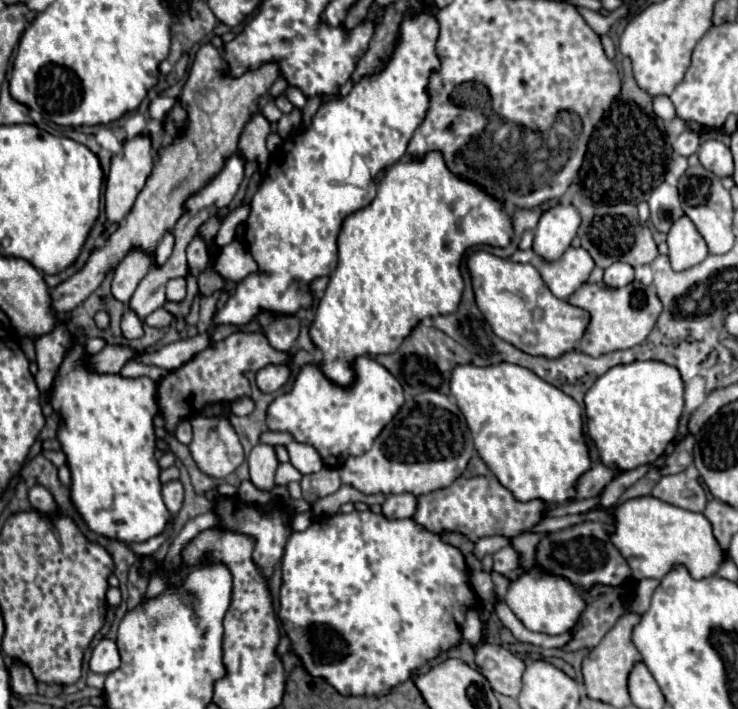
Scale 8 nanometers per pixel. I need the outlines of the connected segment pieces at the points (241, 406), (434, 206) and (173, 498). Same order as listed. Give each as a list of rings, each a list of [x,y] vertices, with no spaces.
[[[250,397],[238,398],[231,405],[231,413],[238,416],[246,416],[253,411],[254,402]]]
[[[430,152],[428,156],[424,156],[424,160],[400,160],[394,166],[390,166],[378,184],[378,194],[372,200],[372,204],[368,204],[368,208],[362,208],[360,212],[354,212],[352,216],[348,216],[348,220],[344,220],[340,236],[338,236],[338,266],[330,276],[328,292],[324,292],[324,296],[318,304],[318,310],[316,310],[314,324],[310,326],[310,338],[316,344],[316,348],[322,350],[320,370],[324,372],[324,376],[328,380],[332,380],[336,386],[348,388],[356,382],[356,372],[354,372],[356,358],[360,358],[360,356],[374,358],[380,354],[394,354],[400,348],[402,340],[406,336],[410,336],[410,332],[418,326],[420,320],[456,312],[456,308],[460,304],[462,288],[464,288],[464,282],[460,276],[460,262],[462,262],[464,252],[478,244],[506,246],[510,240],[512,240],[512,220],[506,214],[506,210],[500,208],[500,204],[496,204],[496,200],[488,200],[488,196],[484,196],[484,192],[480,192],[480,188],[472,188],[472,184],[464,184],[464,180],[456,180],[456,176],[452,176],[452,172],[448,172],[440,152]]]
[[[172,480],[168,484],[162,486],[162,496],[164,496],[164,504],[172,514],[178,514],[182,508],[182,500],[184,500],[184,488],[178,480]]]

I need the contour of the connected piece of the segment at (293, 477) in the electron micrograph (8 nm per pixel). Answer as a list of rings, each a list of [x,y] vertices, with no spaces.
[[[290,462],[279,463],[275,473],[275,485],[286,486],[292,481],[299,481],[302,474]]]

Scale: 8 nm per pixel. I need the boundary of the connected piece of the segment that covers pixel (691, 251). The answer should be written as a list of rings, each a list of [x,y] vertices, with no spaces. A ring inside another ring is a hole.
[[[680,216],[670,226],[666,242],[670,248],[670,262],[674,270],[696,266],[708,256],[708,246],[688,216]]]

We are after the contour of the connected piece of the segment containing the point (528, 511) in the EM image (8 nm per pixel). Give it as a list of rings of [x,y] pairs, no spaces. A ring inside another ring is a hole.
[[[476,476],[476,478],[456,478],[450,486],[442,490],[434,490],[428,496],[418,498],[418,510],[414,520],[436,532],[442,534],[442,530],[448,532],[462,532],[472,542],[478,542],[484,536],[502,534],[508,538],[514,538],[522,532],[528,532],[530,526],[542,520],[542,514],[548,506],[540,500],[532,502],[518,502],[512,492],[508,492],[494,476]]]

